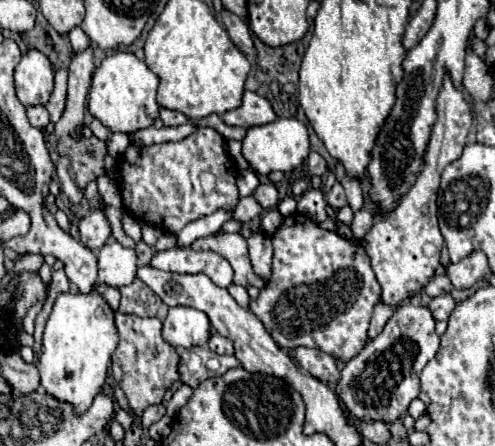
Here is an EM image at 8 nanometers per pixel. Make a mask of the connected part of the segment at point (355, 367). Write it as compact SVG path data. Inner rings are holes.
M402 302L396 306L384 330L368 340L368 344L352 360L346 362L342 376L336 384L336 394L344 410L354 422L378 420L384 424L396 422L406 414L408 404L420 392L420 372L436 356L440 336L434 330L434 318L422 304Z

